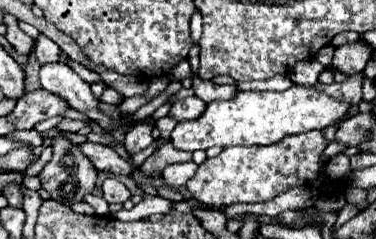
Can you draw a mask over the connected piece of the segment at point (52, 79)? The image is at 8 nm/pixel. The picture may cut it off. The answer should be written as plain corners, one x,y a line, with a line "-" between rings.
52,62
52,64
42,64
40,66
40,82
42,88
62,96
64,100
68,100
68,104
72,108
76,108
78,112
86,112
88,118
96,120
104,130
108,130
116,140
124,140
124,134
128,128
116,128
118,120
112,118
104,118
104,114
100,114
96,110
98,100
94,98
94,94
90,92
90,84
84,82
70,66
66,66
64,62

